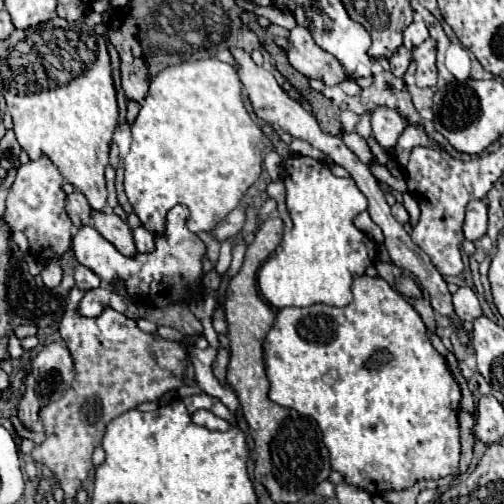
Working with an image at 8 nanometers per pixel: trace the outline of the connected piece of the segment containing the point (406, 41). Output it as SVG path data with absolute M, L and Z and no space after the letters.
M415 18L415 20L407 26L407 30L403 32L403 46L415 48L415 46L419 46L423 40L427 40L427 38L429 38L429 32L427 32L425 22L423 22L421 18Z

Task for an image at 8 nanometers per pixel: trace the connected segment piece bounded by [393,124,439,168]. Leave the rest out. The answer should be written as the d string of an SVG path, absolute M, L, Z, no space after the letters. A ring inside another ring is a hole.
M407 124L403 134L399 136L397 144L395 144L395 160L401 164L401 168L407 166L407 158L411 154L413 148L417 146L429 146L429 148L437 148L439 150L439 144L427 136L423 124Z

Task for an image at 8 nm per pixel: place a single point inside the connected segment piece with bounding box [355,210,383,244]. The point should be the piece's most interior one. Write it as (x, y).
(363, 222)

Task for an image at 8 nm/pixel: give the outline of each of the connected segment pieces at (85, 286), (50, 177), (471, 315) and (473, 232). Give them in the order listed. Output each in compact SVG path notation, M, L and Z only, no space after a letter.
M77 264L77 268L75 268L75 286L77 286L79 290L87 292L87 290L99 288L99 286L101 286L101 280L99 280L99 276L97 276L93 270Z
M47 156L29 160L17 170L17 178L7 194L7 210L3 214L3 220L13 230L21 230L27 236L31 252L49 252L49 258L63 256L71 246L73 224L65 212L67 194L61 186L63 176Z
M467 286L459 288L453 294L453 306L455 306L455 312L459 314L461 320L473 322L475 318L483 316L483 310L481 310L481 304L479 304L477 294L471 288L467 288Z
M473 200L467 204L467 216L465 216L465 238L475 242L487 232L487 206L481 200Z

